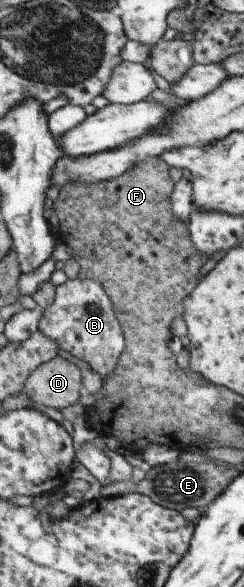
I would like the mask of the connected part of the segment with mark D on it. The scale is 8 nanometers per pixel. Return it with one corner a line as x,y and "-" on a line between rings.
56,357
49,363
43,364
37,368
27,380
25,384
25,394
35,403
44,404
57,410
72,406
80,400
80,396
84,395
82,382
82,372
76,364
64,360
64,358

